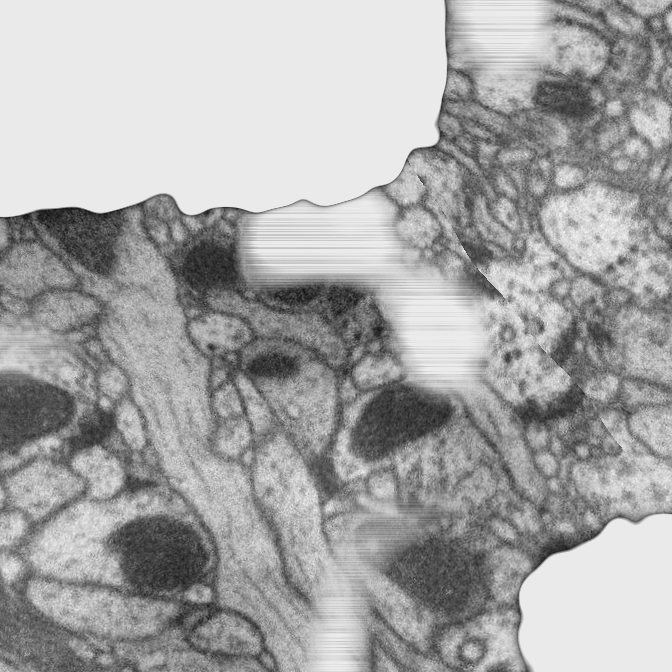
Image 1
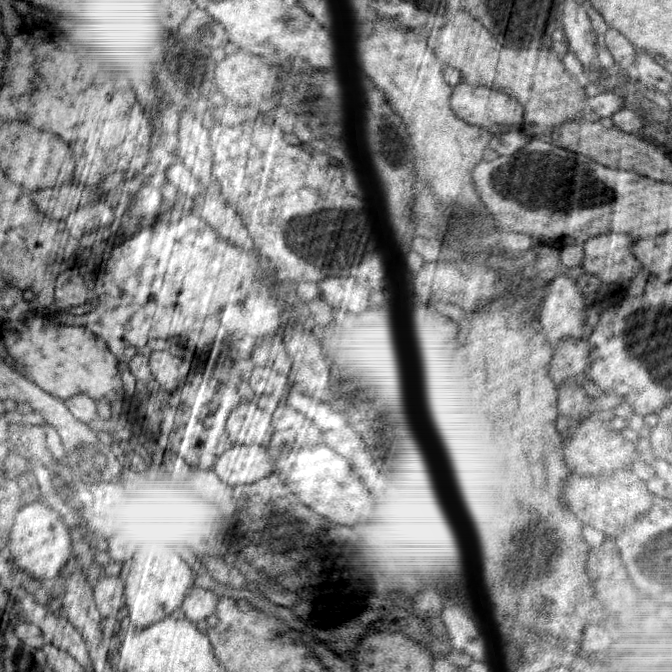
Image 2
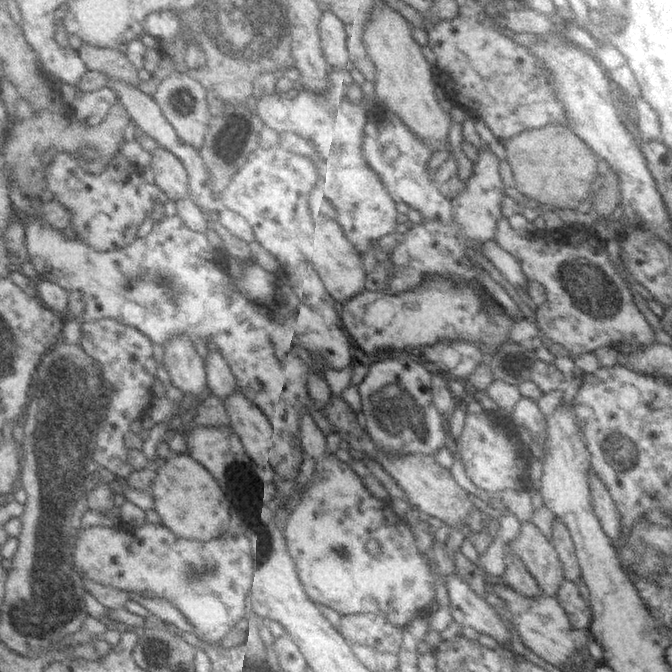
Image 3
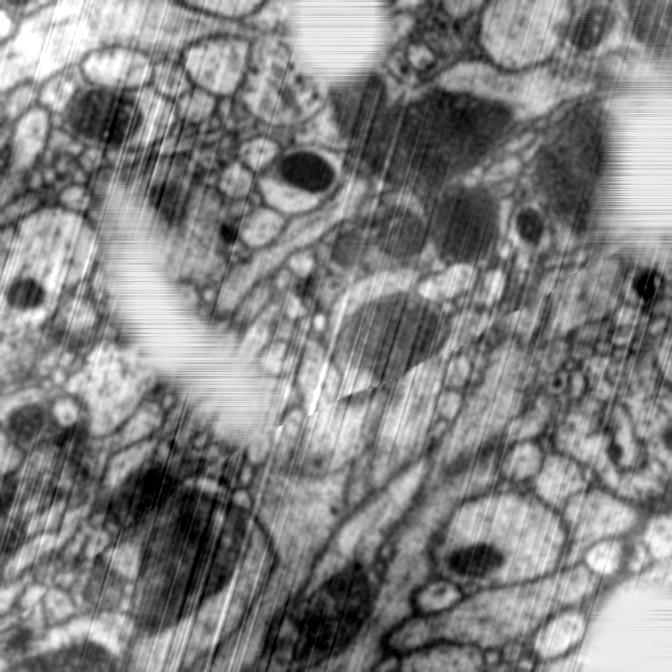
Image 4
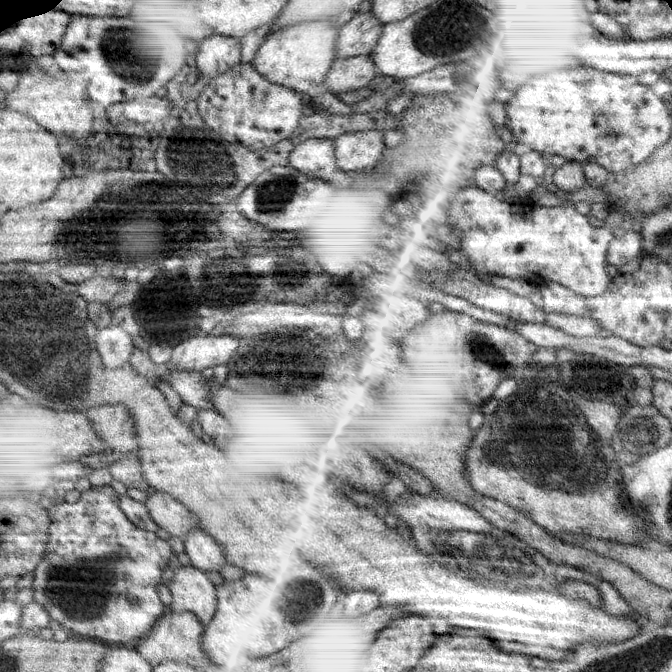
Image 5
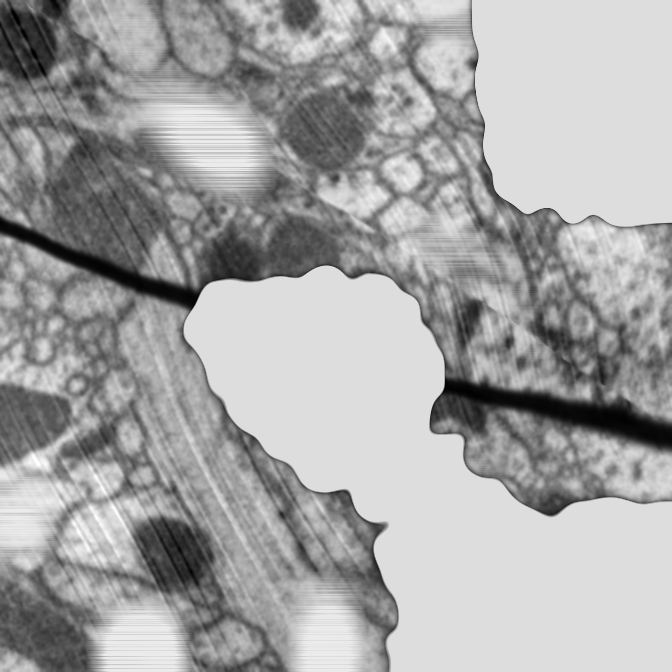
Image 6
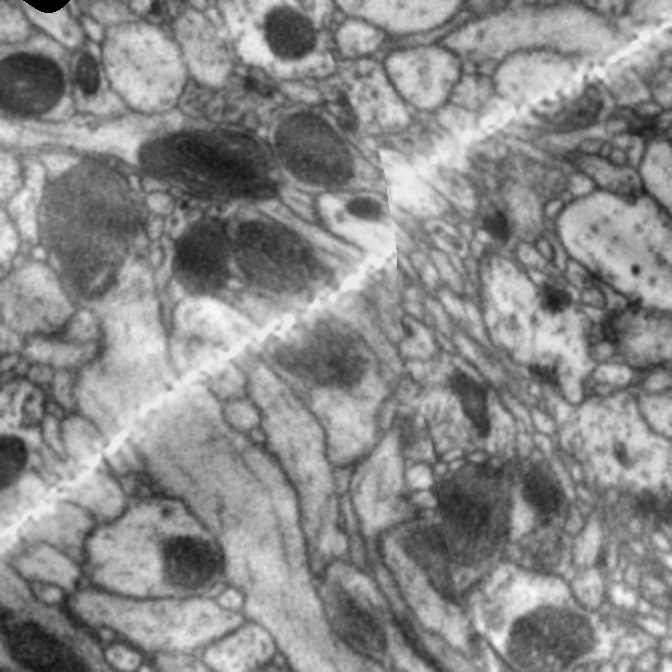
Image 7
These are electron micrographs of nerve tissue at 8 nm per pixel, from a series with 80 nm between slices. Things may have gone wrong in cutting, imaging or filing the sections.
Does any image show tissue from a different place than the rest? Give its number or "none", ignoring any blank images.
3

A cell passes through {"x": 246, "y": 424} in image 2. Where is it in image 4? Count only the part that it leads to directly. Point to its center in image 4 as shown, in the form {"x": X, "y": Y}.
{"x": 261, "y": 226}

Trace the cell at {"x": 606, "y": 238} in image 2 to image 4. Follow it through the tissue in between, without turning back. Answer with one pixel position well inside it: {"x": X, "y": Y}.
{"x": 557, "y": 478}

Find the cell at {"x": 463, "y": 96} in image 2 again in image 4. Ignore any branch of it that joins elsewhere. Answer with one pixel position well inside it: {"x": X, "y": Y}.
{"x": 445, "y": 669}

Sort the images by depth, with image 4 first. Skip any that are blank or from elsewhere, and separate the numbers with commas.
4, 5, 7, 6, 1, 2

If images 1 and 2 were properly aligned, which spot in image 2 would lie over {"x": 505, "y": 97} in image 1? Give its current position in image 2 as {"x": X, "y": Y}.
{"x": 107, "y": 491}

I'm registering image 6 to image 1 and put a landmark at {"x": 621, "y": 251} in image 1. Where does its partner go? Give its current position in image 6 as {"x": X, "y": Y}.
{"x": 636, "y": 273}

